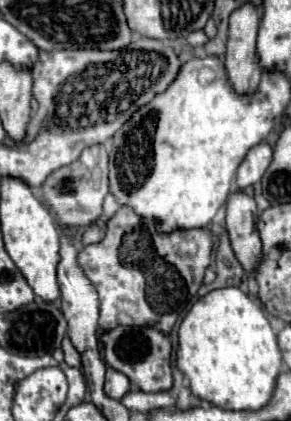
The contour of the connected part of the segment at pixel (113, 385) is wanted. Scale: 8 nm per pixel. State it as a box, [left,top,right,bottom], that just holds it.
[104,366,130,400]

